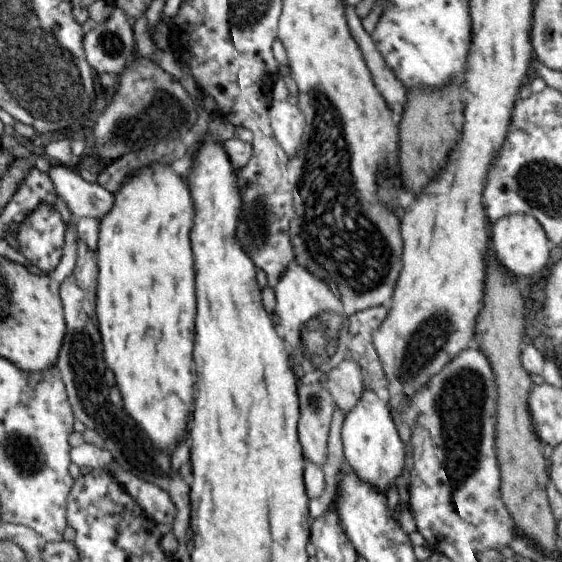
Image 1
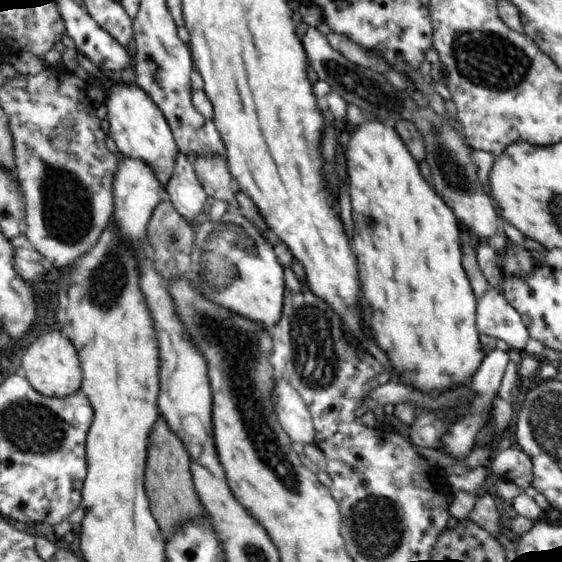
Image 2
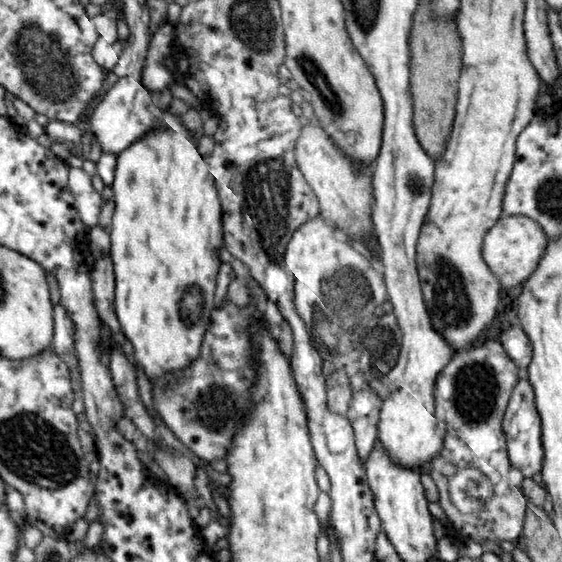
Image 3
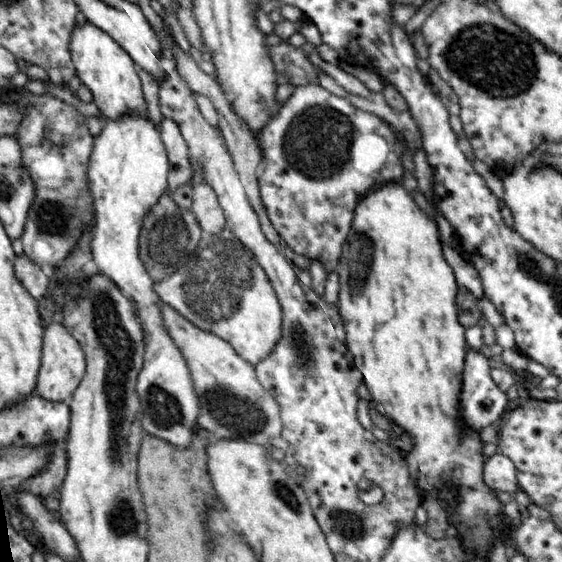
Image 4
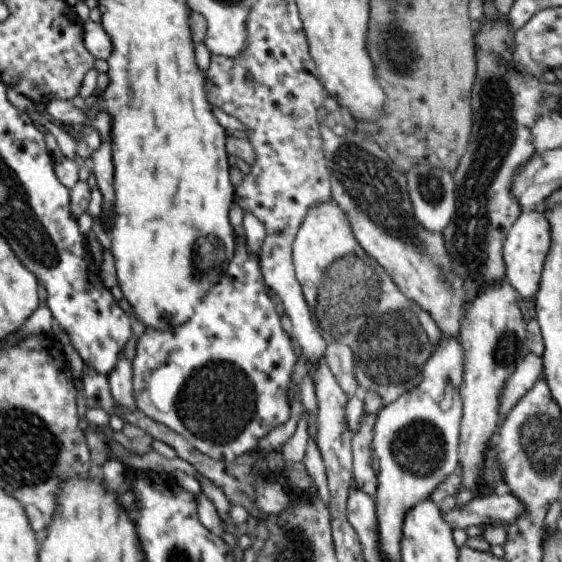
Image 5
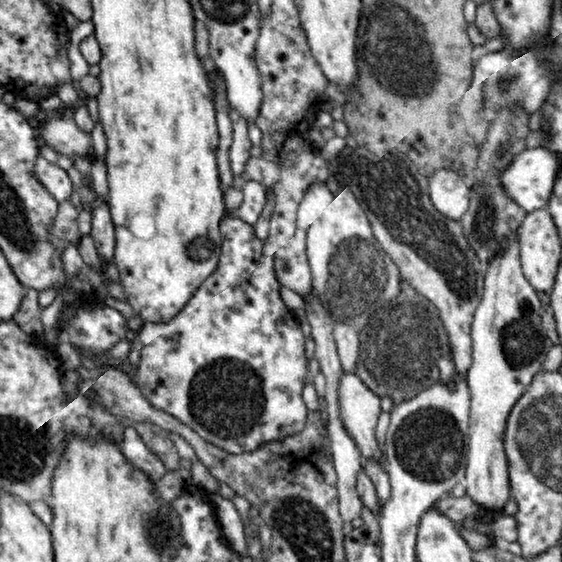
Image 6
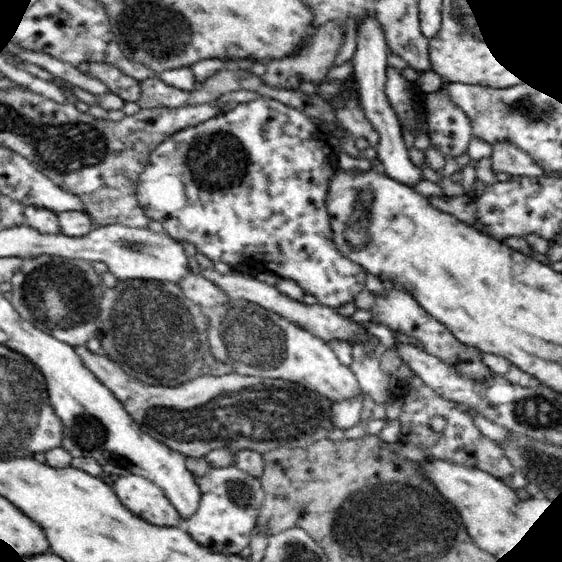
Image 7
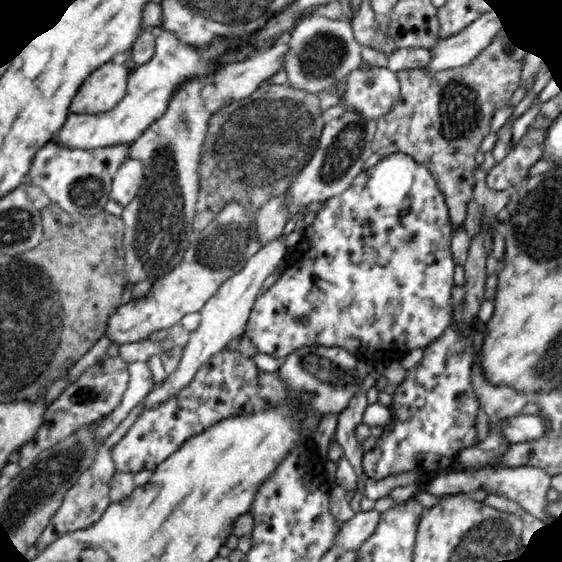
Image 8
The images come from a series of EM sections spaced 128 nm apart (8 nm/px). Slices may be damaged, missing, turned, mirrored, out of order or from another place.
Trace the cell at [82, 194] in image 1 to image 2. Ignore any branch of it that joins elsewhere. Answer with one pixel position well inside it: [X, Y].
[495, 318]

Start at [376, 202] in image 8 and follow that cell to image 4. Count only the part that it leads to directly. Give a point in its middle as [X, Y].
[319, 153]

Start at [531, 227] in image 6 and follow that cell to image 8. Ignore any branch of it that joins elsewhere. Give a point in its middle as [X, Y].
[101, 91]

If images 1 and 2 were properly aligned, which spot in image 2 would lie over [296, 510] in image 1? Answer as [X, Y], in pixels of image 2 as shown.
[216, 71]

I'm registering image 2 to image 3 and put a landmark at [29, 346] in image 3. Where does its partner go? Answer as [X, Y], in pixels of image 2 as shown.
[516, 161]

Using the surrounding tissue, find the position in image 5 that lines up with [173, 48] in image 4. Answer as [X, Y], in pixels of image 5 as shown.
[337, 522]

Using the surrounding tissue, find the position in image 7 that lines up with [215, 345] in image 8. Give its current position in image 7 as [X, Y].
[359, 330]

